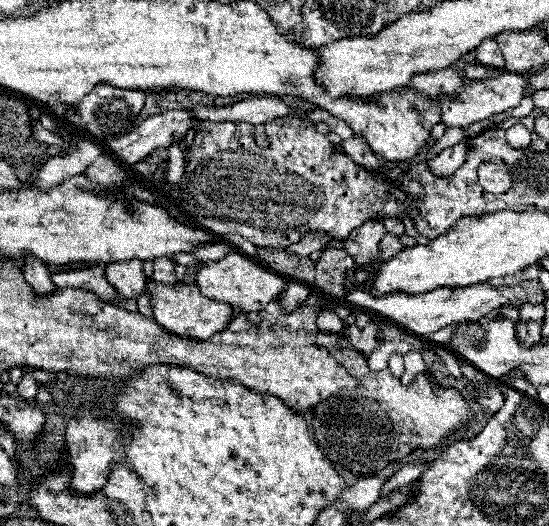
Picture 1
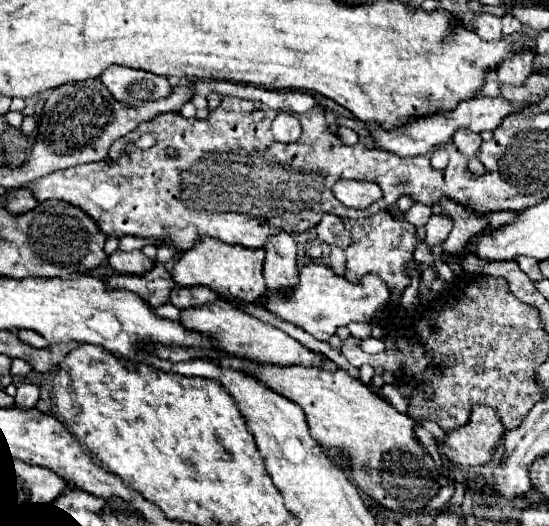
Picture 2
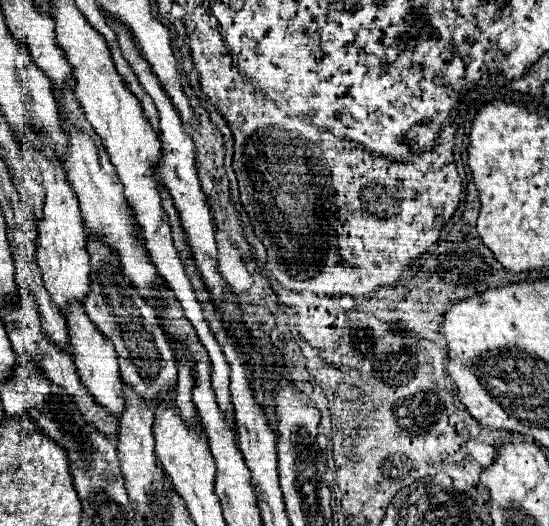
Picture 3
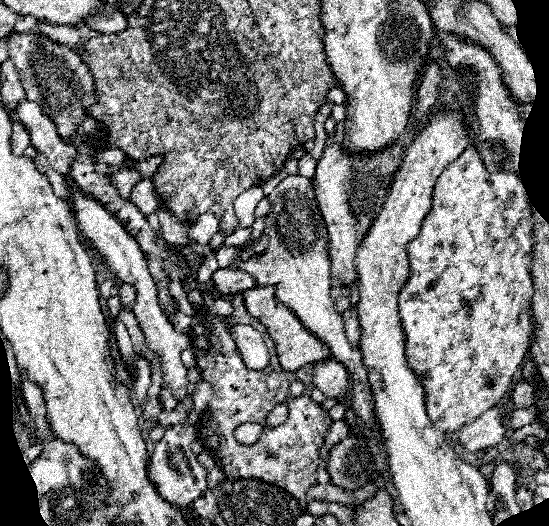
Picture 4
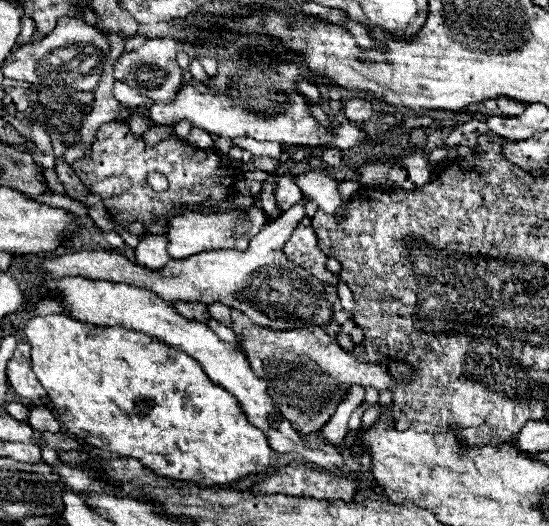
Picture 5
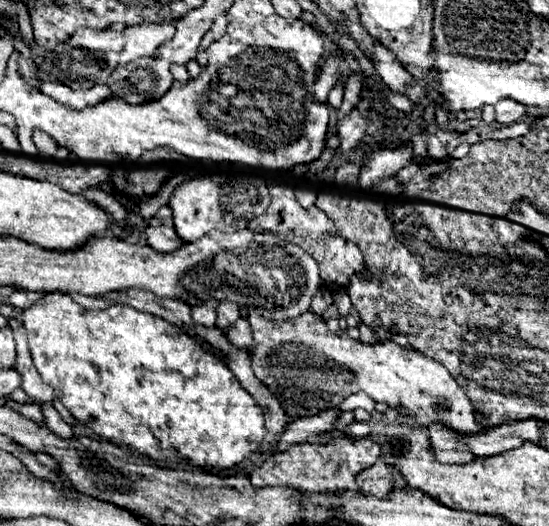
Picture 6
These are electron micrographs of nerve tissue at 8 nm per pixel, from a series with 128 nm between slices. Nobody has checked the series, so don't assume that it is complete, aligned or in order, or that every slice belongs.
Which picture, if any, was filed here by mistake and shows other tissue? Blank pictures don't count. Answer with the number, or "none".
3

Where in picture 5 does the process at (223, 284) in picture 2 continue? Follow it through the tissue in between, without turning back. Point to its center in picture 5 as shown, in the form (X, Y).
(192, 233)

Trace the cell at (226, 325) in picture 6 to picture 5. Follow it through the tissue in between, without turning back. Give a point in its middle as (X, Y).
(222, 314)

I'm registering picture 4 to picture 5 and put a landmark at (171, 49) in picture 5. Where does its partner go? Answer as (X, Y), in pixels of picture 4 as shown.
(140, 459)

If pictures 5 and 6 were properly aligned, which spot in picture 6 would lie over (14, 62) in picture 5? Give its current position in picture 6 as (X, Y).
(12, 72)

